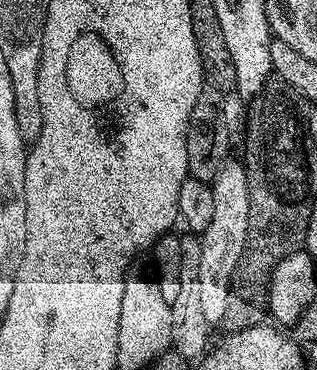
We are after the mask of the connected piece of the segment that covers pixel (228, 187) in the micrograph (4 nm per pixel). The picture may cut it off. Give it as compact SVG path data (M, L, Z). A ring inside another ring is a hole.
M229 158L228 162L218 169L218 177L211 183L214 193L214 218L210 226L199 236L200 255L206 262L198 269L200 282L200 300L203 316L210 325L224 322L227 301L230 300L232 278L236 271L228 264L234 261L234 255L247 241L247 222L250 221L250 197L248 196L248 172L239 158ZM220 261L221 263L216 263Z

